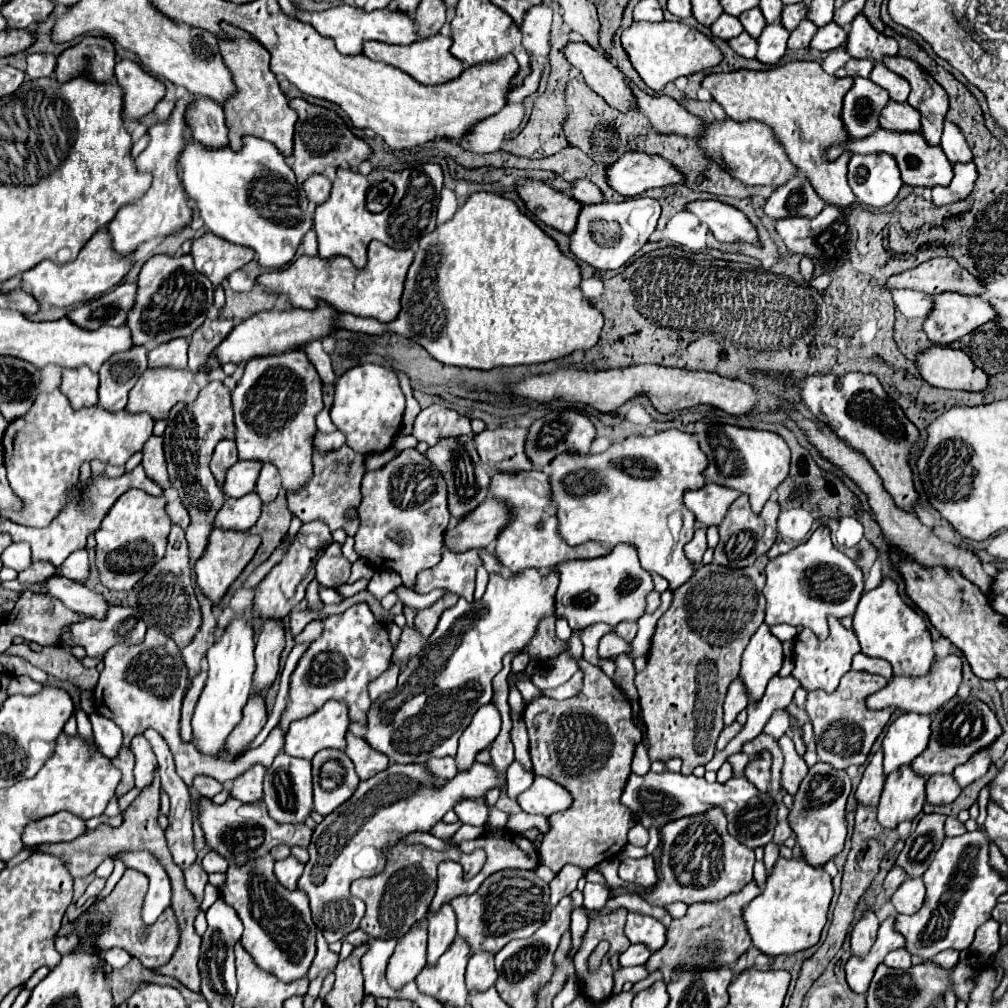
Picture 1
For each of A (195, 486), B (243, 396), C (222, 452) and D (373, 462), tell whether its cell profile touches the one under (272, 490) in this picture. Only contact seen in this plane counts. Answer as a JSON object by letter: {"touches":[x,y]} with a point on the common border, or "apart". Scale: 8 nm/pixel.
{"A":"apart","B":{"touches":[277,471]},"C":"apart","D":"apart"}

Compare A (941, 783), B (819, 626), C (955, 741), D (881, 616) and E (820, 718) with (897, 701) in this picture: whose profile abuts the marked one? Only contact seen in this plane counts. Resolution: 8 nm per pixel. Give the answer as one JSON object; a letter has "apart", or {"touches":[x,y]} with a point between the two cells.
{"A":"apart","B":"apart","C":{"touches":[943,704]},"D":{"touches":[917,676]},"E":{"touches":[877,709]}}

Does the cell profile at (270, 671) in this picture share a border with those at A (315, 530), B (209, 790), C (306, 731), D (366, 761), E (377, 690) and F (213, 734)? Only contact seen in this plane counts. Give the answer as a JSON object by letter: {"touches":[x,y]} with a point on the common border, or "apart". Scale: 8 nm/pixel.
{"A":{"touches":[273,619]},"B":"apart","C":"apart","D":"apart","E":"apart","F":{"touches":[254,666]}}

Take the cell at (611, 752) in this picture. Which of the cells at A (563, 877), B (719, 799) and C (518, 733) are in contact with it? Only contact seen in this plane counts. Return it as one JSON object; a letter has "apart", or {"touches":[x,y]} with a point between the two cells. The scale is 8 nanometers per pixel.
{"A":{"touches":[573,865]},"B":{"touches":[622,803]},"C":{"touches":[528,743]}}

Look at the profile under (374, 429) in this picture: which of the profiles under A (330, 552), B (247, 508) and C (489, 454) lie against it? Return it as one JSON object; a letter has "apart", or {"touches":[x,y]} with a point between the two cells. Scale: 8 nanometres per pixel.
{"A":"apart","B":"apart","C":"apart"}

